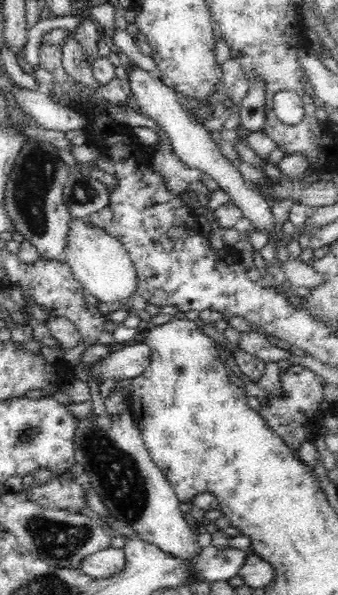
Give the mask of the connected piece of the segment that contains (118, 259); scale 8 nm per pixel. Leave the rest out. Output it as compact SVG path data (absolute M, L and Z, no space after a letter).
M73 218L68 224L64 244L66 245L63 257L64 261L70 267L76 281L83 286L83 291L87 292L87 294L93 295L101 303L127 303L131 296L135 294L135 266L132 265L128 252L124 250L118 238L107 234L107 231L104 229L91 226L91 224L88 224L87 218Z

